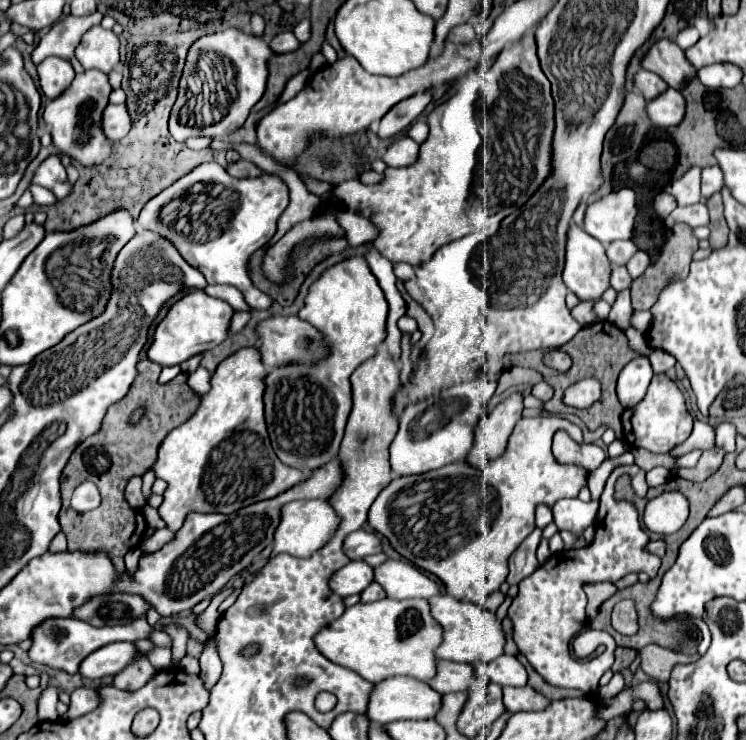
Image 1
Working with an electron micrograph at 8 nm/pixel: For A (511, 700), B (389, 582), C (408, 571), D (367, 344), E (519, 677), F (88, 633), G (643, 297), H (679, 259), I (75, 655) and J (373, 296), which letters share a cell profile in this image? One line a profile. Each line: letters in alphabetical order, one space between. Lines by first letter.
A
B C
D J
E
F I
G H

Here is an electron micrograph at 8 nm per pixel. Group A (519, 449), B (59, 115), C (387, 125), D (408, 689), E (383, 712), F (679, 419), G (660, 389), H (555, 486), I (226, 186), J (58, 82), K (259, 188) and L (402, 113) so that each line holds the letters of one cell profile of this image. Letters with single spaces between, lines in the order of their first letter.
A H
B
C L
D E
F G
I K
J

